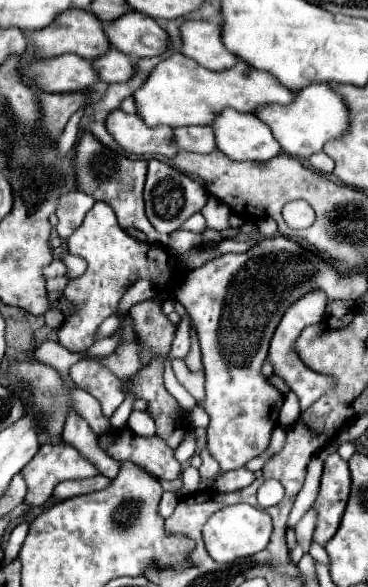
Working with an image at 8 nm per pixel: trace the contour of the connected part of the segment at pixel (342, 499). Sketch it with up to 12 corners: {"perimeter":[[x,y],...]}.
{"perimeter":[[338,453],[324,461],[314,541],[324,545],[342,521],[350,469]]}

